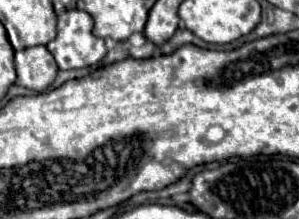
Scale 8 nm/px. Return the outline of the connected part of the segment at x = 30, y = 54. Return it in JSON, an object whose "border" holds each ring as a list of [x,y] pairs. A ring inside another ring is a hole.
{"border":[[[38,45],[16,53],[16,73],[22,87],[42,93],[56,79],[58,65],[52,53],[44,45]]]}

